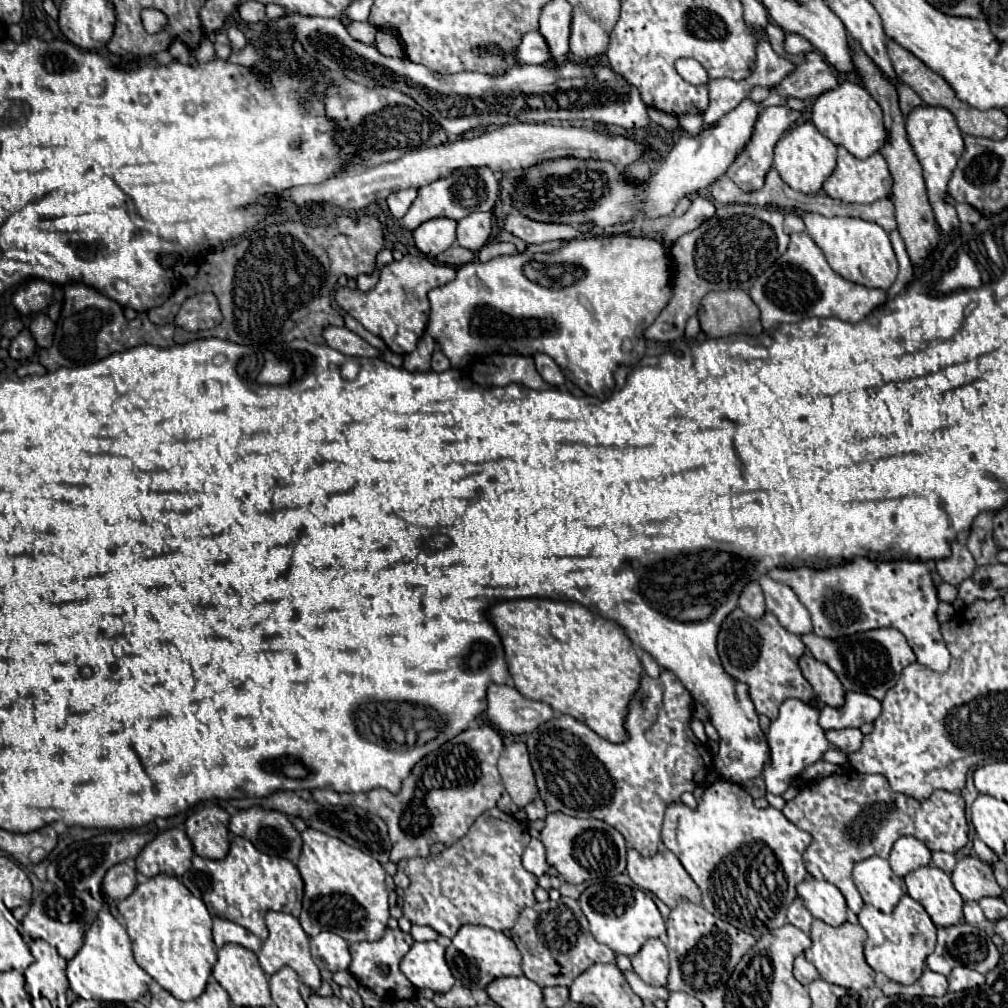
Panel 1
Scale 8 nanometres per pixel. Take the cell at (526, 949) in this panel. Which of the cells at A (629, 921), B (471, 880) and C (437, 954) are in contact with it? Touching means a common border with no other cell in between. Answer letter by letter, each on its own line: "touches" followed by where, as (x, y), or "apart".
A: touches (590, 930)
B: touches (518, 915)
C: apart

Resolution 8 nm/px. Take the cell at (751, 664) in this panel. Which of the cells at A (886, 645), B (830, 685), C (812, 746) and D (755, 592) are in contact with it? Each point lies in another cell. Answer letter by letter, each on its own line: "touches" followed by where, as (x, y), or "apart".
A: touches (803, 643)
B: touches (808, 681)
C: touches (798, 699)
D: touches (750, 615)

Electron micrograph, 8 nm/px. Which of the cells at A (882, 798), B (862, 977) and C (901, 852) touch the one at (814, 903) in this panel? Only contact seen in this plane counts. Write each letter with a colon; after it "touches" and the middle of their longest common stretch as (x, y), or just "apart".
A: touches (836, 887)
B: touches (828, 923)
C: apart

